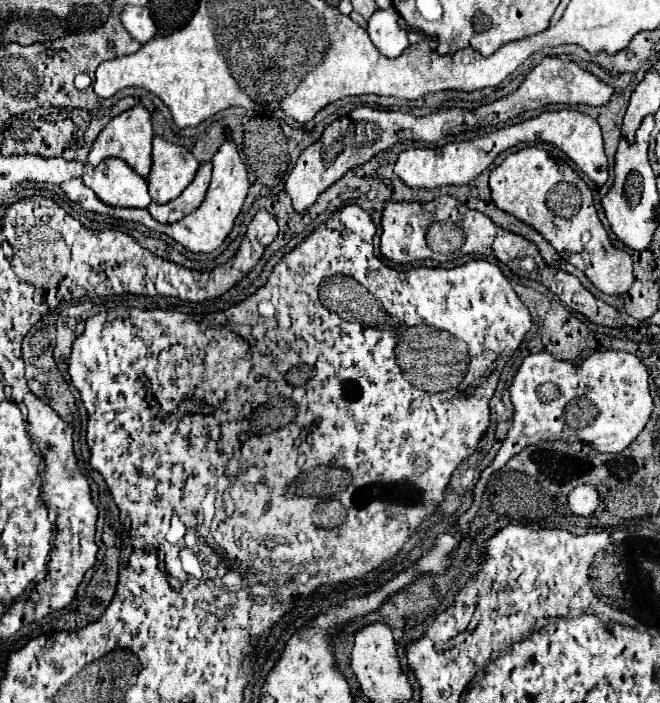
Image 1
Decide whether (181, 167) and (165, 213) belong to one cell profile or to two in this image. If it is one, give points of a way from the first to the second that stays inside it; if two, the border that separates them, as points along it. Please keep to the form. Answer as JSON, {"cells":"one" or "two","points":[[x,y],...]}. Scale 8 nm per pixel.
{"cells":"two","points":[[153,201],[158,204],[167,204],[178,198],[192,183],[199,168],[199,162]]}

